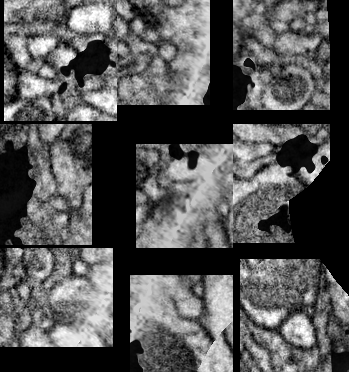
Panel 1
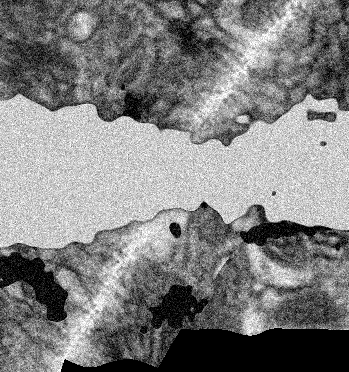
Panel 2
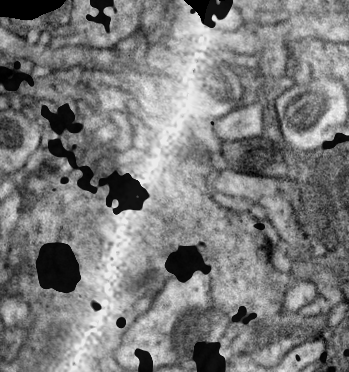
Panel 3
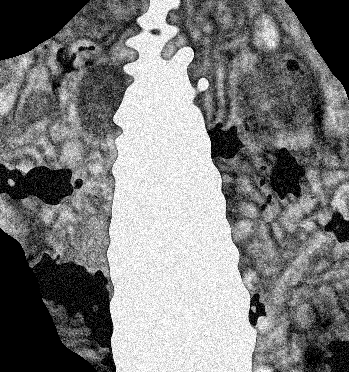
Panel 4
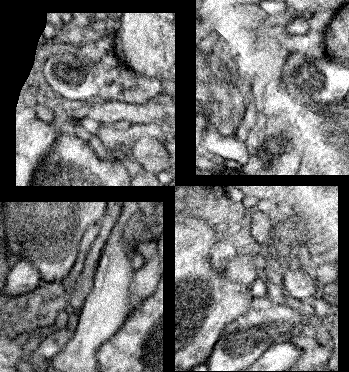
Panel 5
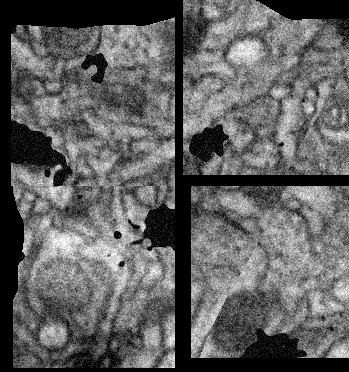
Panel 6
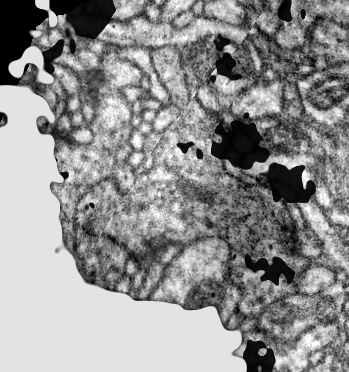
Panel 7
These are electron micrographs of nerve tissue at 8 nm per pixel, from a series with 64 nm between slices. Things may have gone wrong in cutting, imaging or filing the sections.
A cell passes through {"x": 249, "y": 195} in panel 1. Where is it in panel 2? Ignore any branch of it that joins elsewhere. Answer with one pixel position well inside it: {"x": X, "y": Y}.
{"x": 125, "y": 23}

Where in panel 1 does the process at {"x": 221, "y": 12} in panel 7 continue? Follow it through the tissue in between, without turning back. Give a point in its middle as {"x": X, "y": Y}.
{"x": 88, "y": 19}

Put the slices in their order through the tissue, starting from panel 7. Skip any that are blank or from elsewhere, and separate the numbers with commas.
7, 3, 2, 6, 4, 5, 1

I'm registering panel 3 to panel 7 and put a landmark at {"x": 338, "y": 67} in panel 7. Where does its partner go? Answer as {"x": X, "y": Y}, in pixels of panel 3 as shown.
{"x": 315, "y": 78}

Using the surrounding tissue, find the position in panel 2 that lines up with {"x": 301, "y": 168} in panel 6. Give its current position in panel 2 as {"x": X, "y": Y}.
{"x": 191, "y": 232}

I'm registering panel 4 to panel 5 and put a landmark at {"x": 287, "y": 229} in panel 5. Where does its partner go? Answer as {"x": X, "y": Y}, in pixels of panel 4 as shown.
{"x": 97, "y": 229}

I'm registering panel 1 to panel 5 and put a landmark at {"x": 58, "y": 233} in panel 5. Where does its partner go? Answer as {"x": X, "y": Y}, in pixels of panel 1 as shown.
{"x": 262, "y": 280}

